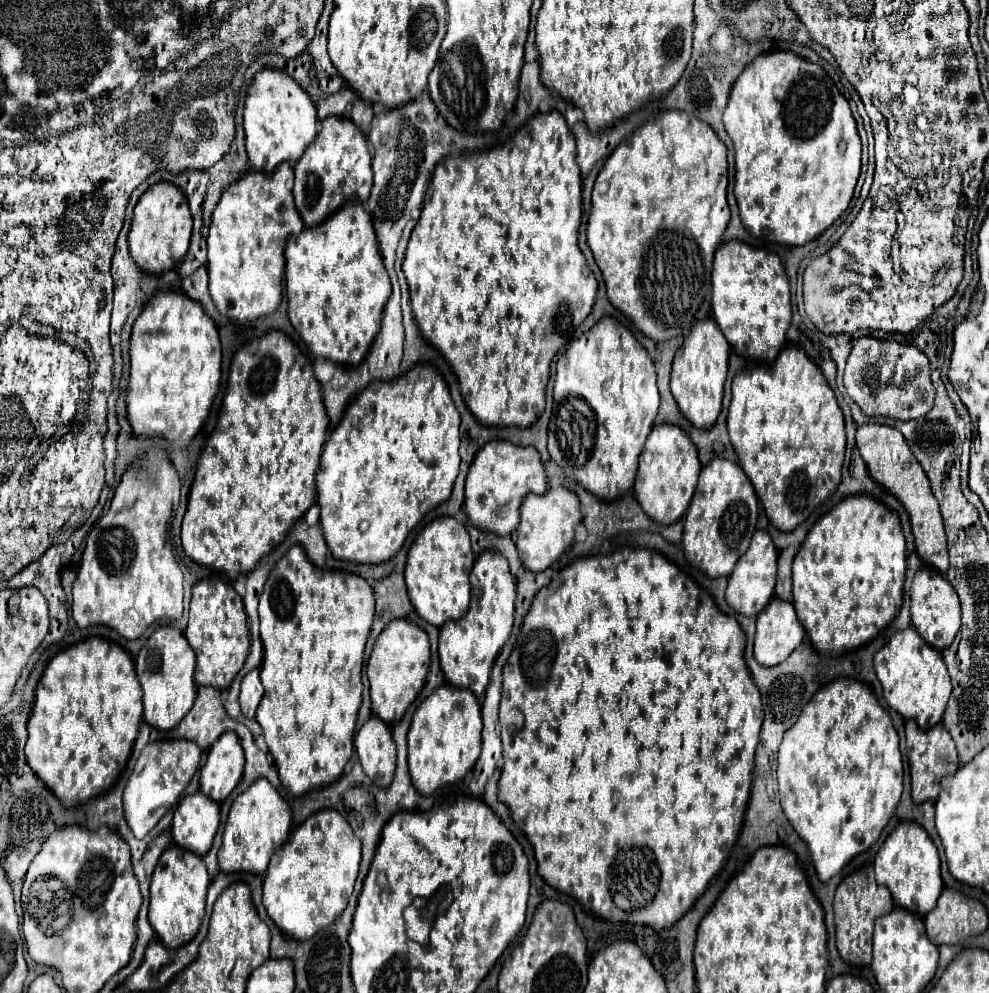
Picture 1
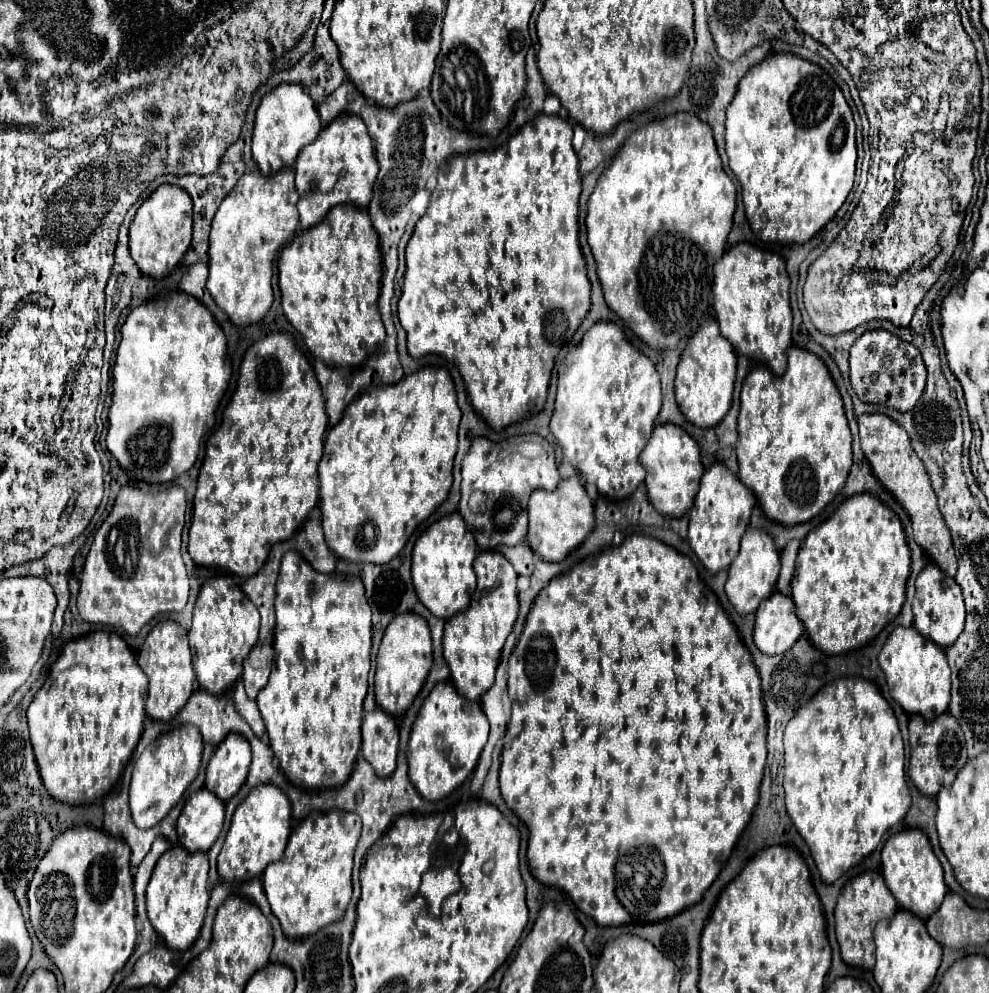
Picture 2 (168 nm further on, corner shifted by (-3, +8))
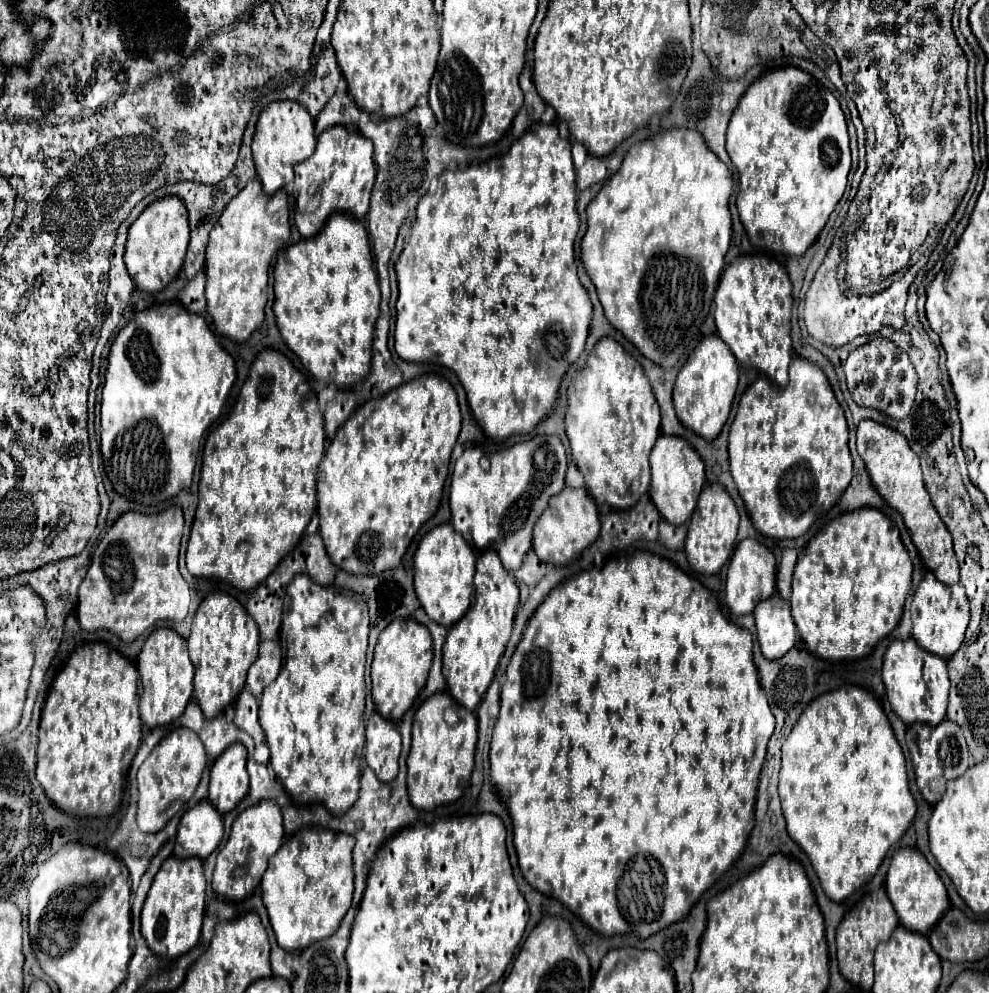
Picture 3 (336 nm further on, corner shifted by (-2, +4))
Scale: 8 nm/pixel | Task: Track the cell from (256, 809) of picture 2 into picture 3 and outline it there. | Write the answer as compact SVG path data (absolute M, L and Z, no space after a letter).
M263 800L243 810L233 822L227 844L217 854L217 866L213 872L215 894L233 902L247 898L259 886L261 876L269 866L269 858L281 848L283 834L283 816L273 800Z

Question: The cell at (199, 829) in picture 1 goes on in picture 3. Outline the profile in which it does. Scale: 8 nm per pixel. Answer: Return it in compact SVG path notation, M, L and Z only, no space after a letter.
M201 800L189 808L179 820L177 840L173 854L181 860L201 858L205 860L223 838L221 814L211 806L209 800Z

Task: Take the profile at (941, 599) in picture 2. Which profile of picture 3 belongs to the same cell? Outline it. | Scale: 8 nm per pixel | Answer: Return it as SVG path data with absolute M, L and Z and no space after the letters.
M927 572L915 590L915 596L911 602L911 620L913 620L911 636L923 650L941 658L949 658L959 650L965 638L965 628L969 624L969 602L963 586L961 584L947 586L939 582L935 574Z

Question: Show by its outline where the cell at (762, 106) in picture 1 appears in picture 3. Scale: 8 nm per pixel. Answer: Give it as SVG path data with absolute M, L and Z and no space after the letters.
M785 66L785 68L775 68L767 74L763 74L761 78L757 78L751 88L747 88L747 92L743 94L743 98L739 100L739 106L735 108L735 114L731 116L729 128L727 128L727 152L729 158L733 162L733 166L739 172L739 196L737 196L737 210L741 216L741 222L745 226L745 232L751 240L751 244L761 246L761 248L769 248L773 252L779 254L789 254L789 256L801 256L805 254L805 250L817 240L819 232L823 230L823 226L827 224L831 212L835 210L835 206L839 204L839 200L845 194L847 188L847 176L851 170L851 148L849 148L849 132L847 132L847 122L845 122L845 114L839 106L839 100L819 82L815 80L809 72L799 70L795 66Z

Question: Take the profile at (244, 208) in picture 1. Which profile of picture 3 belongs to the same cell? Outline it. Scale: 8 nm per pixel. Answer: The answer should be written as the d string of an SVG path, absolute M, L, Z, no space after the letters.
M251 180L223 210L215 230L211 230L207 244L207 312L219 334L245 342L263 322L263 308L267 304L269 264L273 254L289 240L289 200L281 188L273 196L263 192L261 182Z

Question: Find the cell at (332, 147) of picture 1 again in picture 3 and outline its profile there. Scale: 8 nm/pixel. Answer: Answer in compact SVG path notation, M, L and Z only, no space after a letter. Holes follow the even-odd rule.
M331 126L317 138L315 152L295 166L295 226L303 238L315 236L323 222L333 212L345 212L355 218L363 218L369 212L369 198L375 182L375 160L373 160L373 146L363 134L347 126ZM325 180L323 186L319 182ZM319 196L319 204L313 208L313 200ZM311 204L311 206L307 206Z

